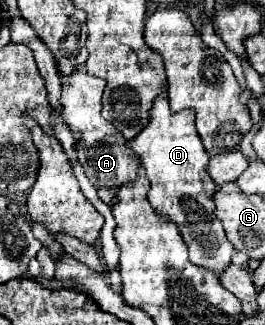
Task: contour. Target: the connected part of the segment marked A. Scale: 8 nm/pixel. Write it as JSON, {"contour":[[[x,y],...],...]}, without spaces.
{"contour":[[[74,71],[70,77],[60,75],[60,79],[62,79],[64,117],[70,125],[70,129],[82,133],[82,141],[80,141],[80,145],[76,145],[78,159],[86,171],[86,177],[96,187],[98,197],[104,203],[114,205],[114,197],[116,197],[118,189],[122,185],[134,181],[134,177],[138,177],[140,161],[126,147],[126,139],[122,137],[122,133],[114,125],[110,125],[106,119],[102,119],[102,115],[100,115],[100,111],[102,111],[100,99],[102,99],[102,91],[104,91],[106,81],[102,81],[100,77],[92,77],[84,71]]]}

